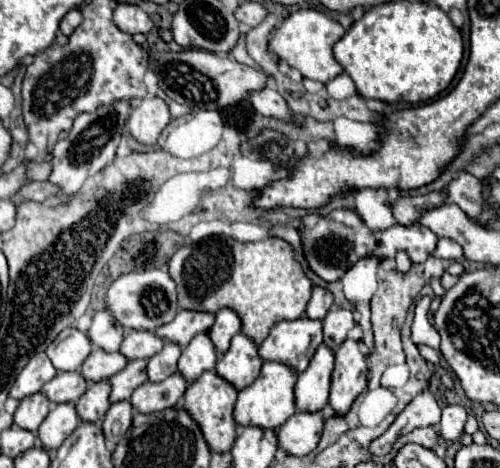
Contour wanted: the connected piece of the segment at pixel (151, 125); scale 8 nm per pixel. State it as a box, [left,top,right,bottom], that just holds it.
[128,98,170,146]

